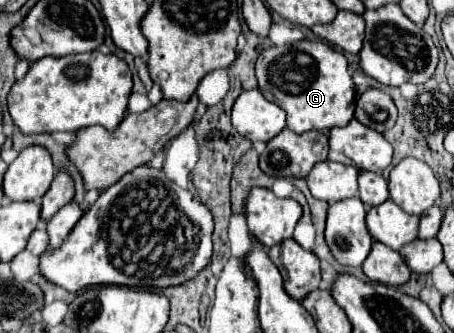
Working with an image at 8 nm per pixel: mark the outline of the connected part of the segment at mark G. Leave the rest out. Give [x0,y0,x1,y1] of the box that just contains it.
[256,41,356,133]

